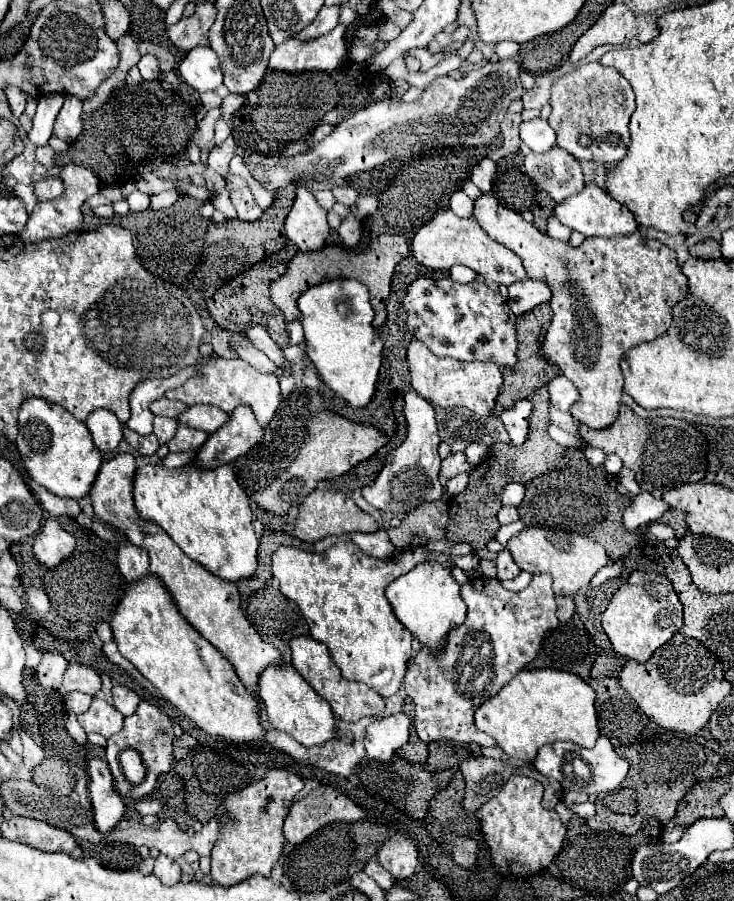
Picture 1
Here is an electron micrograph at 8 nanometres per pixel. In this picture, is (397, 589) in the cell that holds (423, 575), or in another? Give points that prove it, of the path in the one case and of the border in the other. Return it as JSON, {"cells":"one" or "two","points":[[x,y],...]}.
{"cells":"one","points":[[405,590]]}

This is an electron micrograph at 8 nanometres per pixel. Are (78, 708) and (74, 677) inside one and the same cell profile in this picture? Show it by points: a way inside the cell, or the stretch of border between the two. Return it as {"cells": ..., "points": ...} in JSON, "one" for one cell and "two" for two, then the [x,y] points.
{"cells":"two","points":[[71,693],[76,691],[84,692],[85,694],[91,695],[92,697]]}

